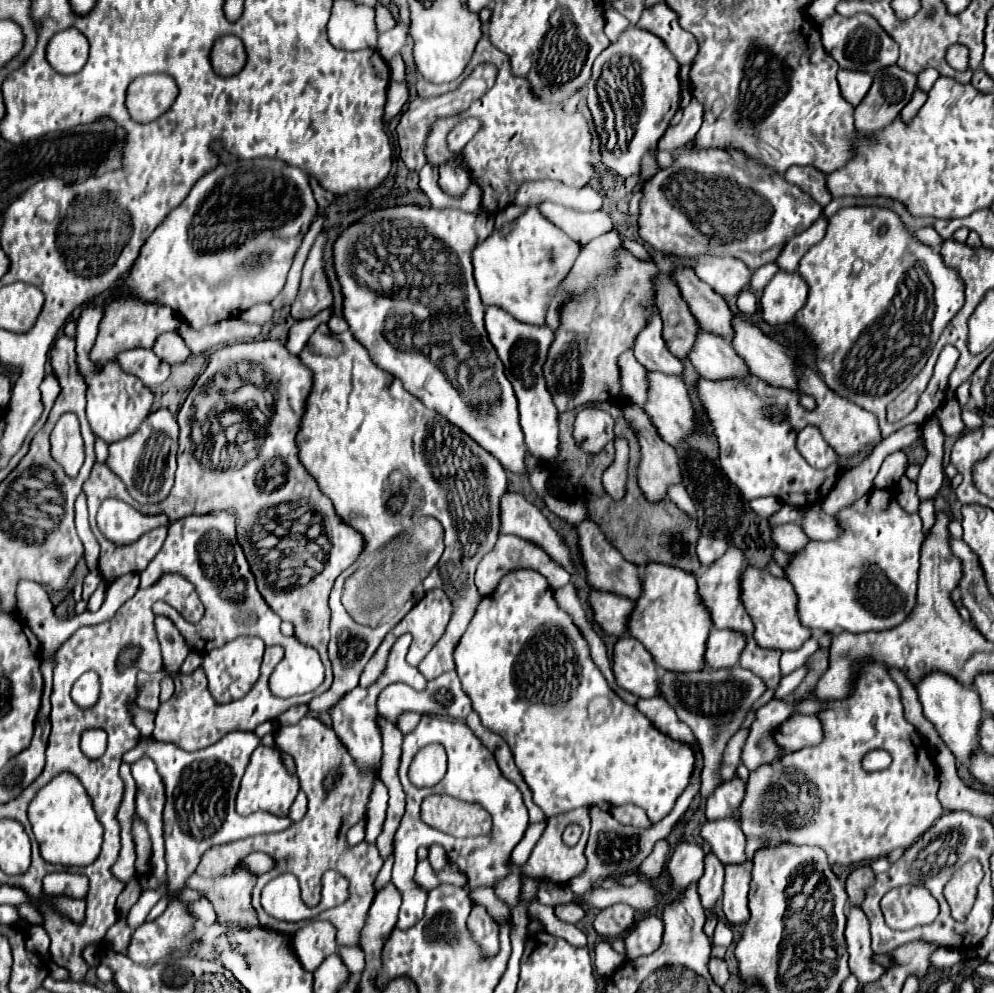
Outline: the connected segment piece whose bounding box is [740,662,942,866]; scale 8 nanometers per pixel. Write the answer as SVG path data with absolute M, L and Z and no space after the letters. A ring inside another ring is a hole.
M872 662L864 664L860 678L852 686L852 694L846 700L822 704L826 710L820 712L818 718L824 726L824 740L818 746L796 750L770 766L760 766L756 772L750 772L746 798L740 808L740 826L748 840L748 862L752 862L752 856L760 846L770 842L776 844L776 840L820 846L826 850L830 864L848 866L870 862L896 848L912 846L912 842L916 842L942 814L942 806L936 798L938 772L930 758L928 744L904 718L900 688L882 666ZM874 748L888 750L892 764L885 771L864 772L860 762L864 754Z

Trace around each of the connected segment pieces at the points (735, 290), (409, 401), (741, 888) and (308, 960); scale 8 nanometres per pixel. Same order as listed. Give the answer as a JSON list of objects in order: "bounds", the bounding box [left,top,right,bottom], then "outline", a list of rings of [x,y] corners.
[{"bounds":[696,256,752,296],"outline":[[[704,256],[696,262],[696,276],[720,296],[736,296],[750,284],[752,270],[738,258]]]},{"bounds":[296,324,508,680],"outline":[[[320,324],[302,350],[300,360],[314,372],[314,388],[308,396],[306,412],[296,436],[300,460],[304,468],[316,478],[320,490],[334,502],[338,516],[364,536],[366,552],[370,554],[388,544],[400,532],[418,524],[420,518],[432,516],[444,526],[446,550],[436,568],[422,582],[422,588],[436,586],[444,590],[458,610],[454,610],[444,634],[418,665],[420,674],[426,680],[438,678],[440,674],[454,670],[454,648],[458,646],[458,640],[462,638],[480,602],[480,594],[474,586],[474,572],[480,558],[494,548],[500,534],[500,498],[508,492],[506,470],[492,454],[478,446],[460,428],[432,428],[432,424],[438,422],[436,412],[428,410],[418,398],[406,392],[396,376],[378,368],[370,360],[368,350],[354,338],[350,330],[344,334],[332,334],[326,324]]]},{"bounds":[722,864,750,926],"outline":[[[728,864],[726,866],[726,882],[724,882],[724,900],[722,908],[730,924],[740,926],[750,918],[748,910],[748,884],[750,870],[744,864]]]},{"bounds":[290,920,338,972],"outline":[[[324,920],[308,922],[290,936],[290,942],[296,958],[300,958],[300,964],[308,972],[314,972],[322,964],[322,960],[328,954],[334,954],[338,948],[336,930]]]}]

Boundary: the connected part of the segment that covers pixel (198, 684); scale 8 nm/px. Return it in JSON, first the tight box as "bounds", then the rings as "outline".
{"bounds":[154,645,310,750],"outline":[[[280,645],[267,646],[263,654],[260,676],[254,690],[250,690],[250,694],[246,694],[244,698],[228,702],[224,706],[218,706],[214,702],[214,698],[208,690],[208,680],[204,676],[202,666],[198,666],[190,674],[178,672],[178,676],[174,676],[176,694],[156,714],[154,738],[164,740],[164,742],[174,742],[182,750],[200,750],[200,748],[212,746],[216,740],[220,740],[224,734],[228,734],[232,730],[254,730],[258,724],[262,724],[266,720],[278,720],[278,716],[284,710],[288,710],[290,706],[300,704],[300,702],[310,702],[310,696],[296,696],[296,698],[286,698],[286,700],[272,696],[272,692],[268,688],[268,676],[262,676],[262,674],[272,674],[283,657],[283,647]]]}

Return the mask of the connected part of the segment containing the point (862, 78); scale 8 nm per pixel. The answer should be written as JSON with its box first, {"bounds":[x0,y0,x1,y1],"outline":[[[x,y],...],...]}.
{"bounds":[838,70,872,106],"outline":[[[838,70],[838,84],[840,84],[842,96],[852,106],[858,106],[872,86],[872,76],[864,72],[854,72],[854,70]]]}

